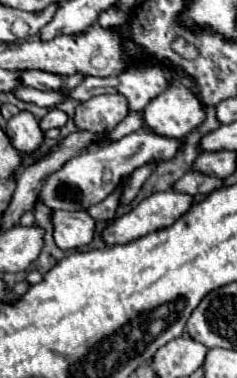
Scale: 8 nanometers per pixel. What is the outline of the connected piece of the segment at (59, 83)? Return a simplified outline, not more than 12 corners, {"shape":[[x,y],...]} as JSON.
{"shape":[[23,70],[23,86],[61,90],[63,78],[43,70]]}

